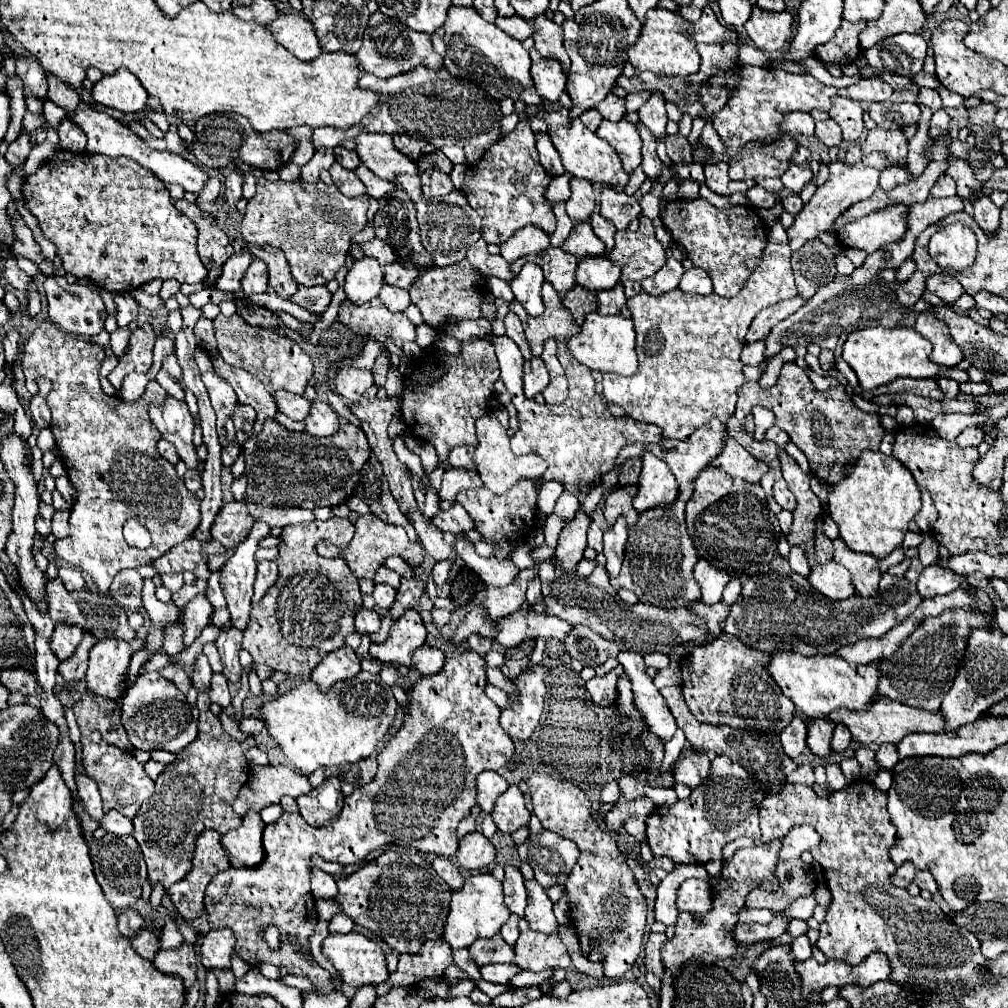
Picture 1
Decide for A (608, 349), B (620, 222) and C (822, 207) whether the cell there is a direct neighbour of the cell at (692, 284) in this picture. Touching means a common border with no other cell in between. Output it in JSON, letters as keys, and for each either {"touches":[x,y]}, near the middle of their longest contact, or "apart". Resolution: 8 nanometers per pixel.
{"A":"apart","B":"apart","C":"apart"}

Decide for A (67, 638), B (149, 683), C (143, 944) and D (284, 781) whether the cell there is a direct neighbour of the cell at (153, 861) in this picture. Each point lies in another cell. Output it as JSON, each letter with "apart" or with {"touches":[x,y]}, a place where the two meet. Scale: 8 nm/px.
{"A":"apart","B":{"touches":[197,729]},"C":"apart","D":{"touches":[238,794]}}

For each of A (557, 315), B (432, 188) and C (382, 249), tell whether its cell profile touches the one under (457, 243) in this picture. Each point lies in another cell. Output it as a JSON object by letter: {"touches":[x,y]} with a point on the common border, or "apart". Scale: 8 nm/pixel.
{"A":"apart","B":{"touches":[429,197]},"C":"apart"}

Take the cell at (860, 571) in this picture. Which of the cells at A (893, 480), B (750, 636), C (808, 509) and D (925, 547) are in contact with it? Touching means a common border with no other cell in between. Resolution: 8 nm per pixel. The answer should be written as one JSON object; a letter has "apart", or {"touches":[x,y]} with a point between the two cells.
{"A":{"touches":[857,551]},"B":{"touches":[871,595]},"C":{"touches":[831,549]},"D":"apart"}

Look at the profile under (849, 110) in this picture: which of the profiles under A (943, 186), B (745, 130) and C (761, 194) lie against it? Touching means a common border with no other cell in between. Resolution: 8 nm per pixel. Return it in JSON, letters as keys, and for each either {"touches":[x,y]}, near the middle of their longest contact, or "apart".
{"A":"apart","B":{"touches":[831,102]},"C":"apart"}

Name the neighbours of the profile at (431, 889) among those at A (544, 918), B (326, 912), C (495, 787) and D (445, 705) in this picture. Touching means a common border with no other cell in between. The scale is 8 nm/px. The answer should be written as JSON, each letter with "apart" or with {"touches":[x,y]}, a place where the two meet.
{"A":"apart","B":{"touches":[338,905]},"C":"apart","D":{"touches":[403,849]}}

